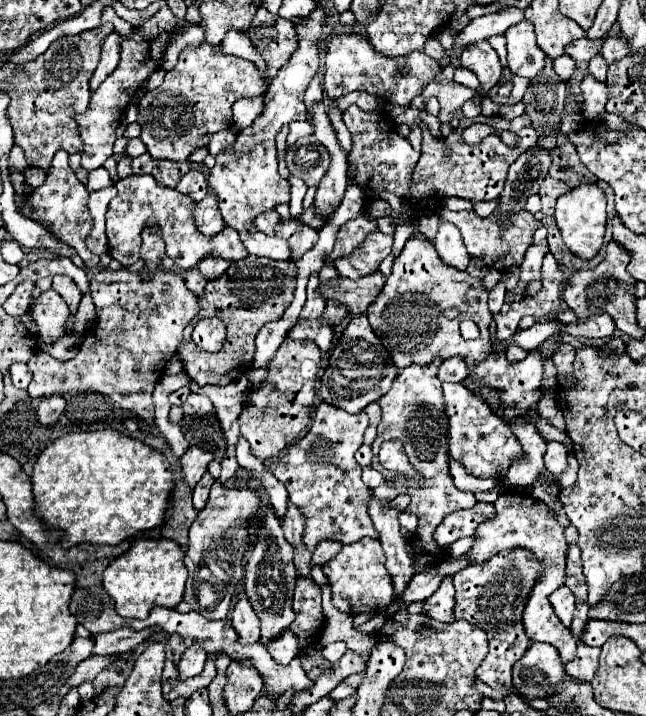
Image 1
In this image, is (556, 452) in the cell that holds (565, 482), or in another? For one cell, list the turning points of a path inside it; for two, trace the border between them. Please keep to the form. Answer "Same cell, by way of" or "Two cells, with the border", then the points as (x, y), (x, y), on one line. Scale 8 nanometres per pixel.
Two cells, with the border (558, 477), (568, 468), (568, 455), (570, 453)

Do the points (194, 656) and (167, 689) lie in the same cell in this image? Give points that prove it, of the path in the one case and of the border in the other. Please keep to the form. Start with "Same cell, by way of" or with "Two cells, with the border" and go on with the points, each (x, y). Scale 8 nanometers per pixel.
Two cells, with the border (177, 665), (179, 679), (181, 681), (186, 681), (192, 679), (194, 676), (200, 675), (203, 672), (205, 663), (207, 662), (209, 655)

